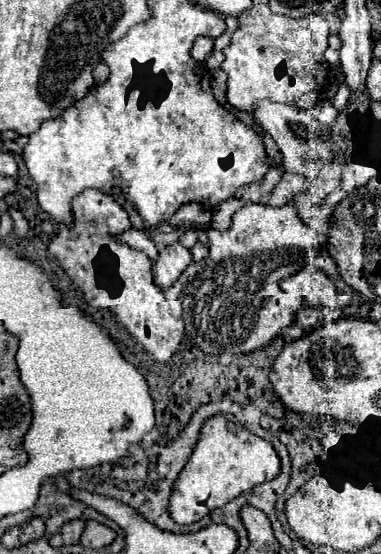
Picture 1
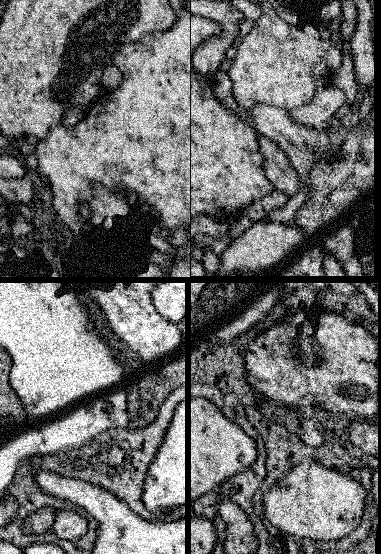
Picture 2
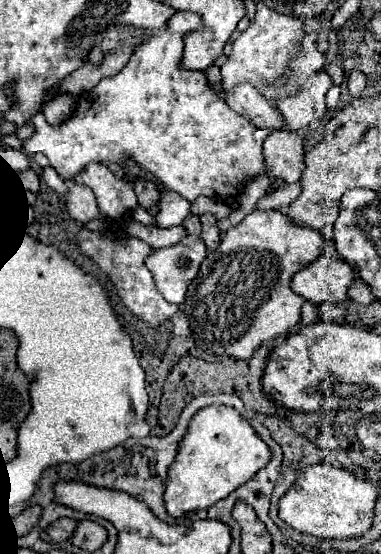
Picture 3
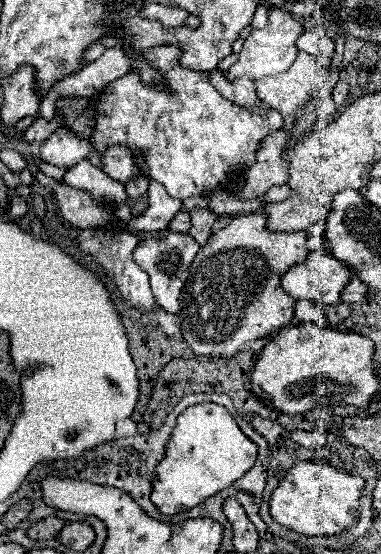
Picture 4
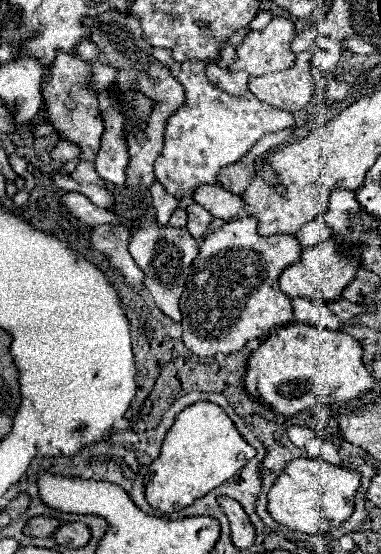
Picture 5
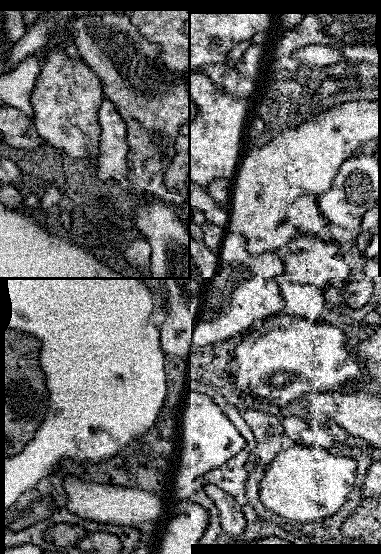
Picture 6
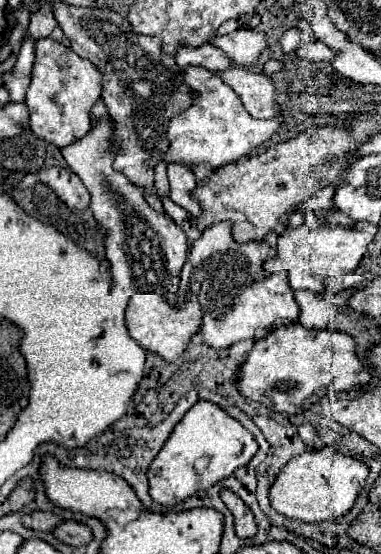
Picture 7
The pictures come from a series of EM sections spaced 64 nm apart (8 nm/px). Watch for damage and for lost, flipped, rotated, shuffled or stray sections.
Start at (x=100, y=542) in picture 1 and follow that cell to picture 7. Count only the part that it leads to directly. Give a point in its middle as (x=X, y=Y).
(x=72, y=534)

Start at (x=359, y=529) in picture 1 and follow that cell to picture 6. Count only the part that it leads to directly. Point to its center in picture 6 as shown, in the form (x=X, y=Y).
(x=307, y=482)

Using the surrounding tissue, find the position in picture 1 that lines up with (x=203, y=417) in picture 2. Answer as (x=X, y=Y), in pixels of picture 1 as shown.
(x=225, y=426)

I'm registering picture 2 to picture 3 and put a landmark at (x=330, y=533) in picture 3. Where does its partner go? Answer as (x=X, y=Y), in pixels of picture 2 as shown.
(x=312, y=528)

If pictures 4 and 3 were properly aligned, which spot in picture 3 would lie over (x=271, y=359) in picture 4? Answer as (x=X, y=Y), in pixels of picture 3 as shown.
(x=279, y=359)

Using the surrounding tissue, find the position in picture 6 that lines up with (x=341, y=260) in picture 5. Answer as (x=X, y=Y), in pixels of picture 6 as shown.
(x=326, y=273)

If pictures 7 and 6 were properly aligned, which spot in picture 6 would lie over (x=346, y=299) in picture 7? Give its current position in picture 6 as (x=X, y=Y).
(x=325, y=290)

